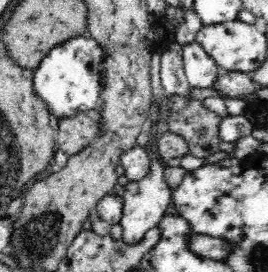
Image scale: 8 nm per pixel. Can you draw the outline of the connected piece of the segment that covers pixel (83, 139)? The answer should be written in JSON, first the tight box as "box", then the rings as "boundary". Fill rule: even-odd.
{"box":[54,110,100,155],"boundary":[[[97,110],[79,111],[71,116],[54,117],[56,125],[55,147],[68,155],[75,154],[100,135]]]}

